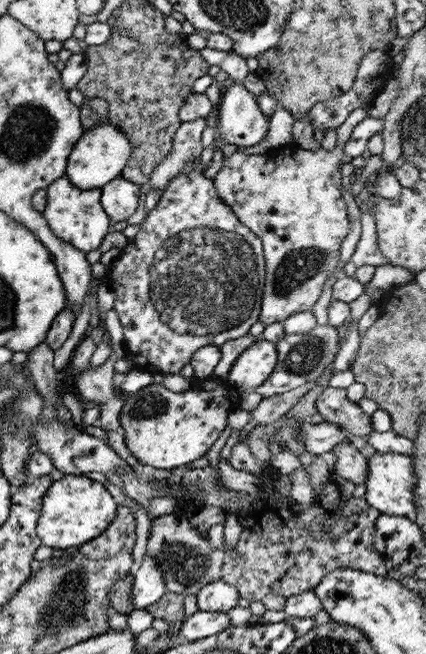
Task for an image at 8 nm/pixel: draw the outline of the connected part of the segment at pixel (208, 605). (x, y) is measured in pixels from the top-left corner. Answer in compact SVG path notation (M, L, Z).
M222 579L214 580L206 586L202 586L196 594L199 610L206 612L223 612L232 610L240 602L238 591L230 583Z

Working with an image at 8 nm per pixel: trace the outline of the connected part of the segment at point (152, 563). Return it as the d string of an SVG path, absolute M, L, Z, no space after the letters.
M144 556L133 580L132 608L145 609L146 606L158 602L166 591L160 564L154 558Z

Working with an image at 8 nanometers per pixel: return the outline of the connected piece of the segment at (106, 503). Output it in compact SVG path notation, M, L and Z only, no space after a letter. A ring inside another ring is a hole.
M67 474L48 486L36 534L48 548L65 550L72 546L82 546L106 530L118 513L117 507L112 494L102 483L90 479L86 474Z

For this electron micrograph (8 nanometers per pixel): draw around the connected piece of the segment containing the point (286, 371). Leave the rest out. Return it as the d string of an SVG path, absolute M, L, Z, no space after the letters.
M330 324L316 325L312 331L306 333L285 335L276 345L278 359L276 369L264 385L258 386L254 391L263 398L269 398L294 390L312 380L318 382L324 370L335 361L334 356L340 350L338 340L340 340L338 329Z

